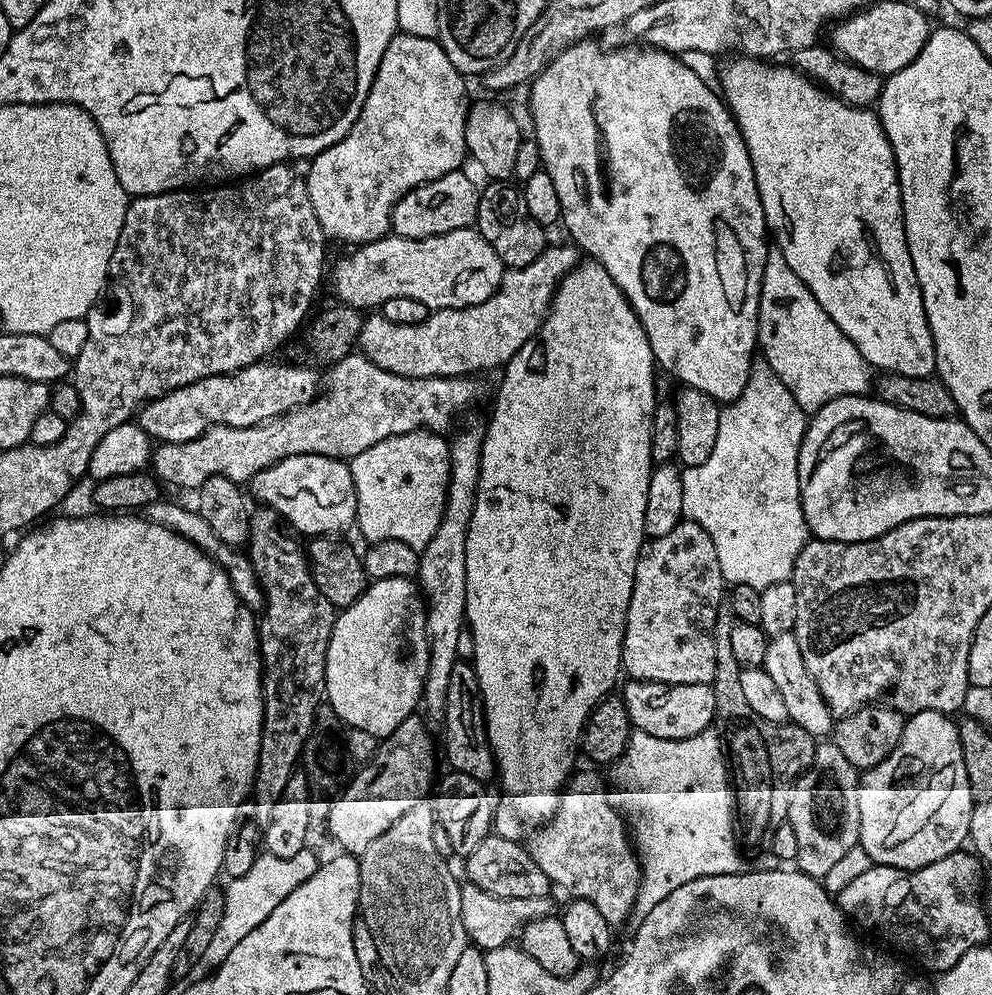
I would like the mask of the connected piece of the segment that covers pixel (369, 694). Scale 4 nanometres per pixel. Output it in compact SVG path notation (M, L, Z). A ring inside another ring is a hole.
M409 578L371 581L358 602L343 609L336 617L326 654L326 704L336 711L338 719L345 720L349 729L357 728L383 738L398 730L400 723L417 711L424 694L427 673L426 604L417 585Z

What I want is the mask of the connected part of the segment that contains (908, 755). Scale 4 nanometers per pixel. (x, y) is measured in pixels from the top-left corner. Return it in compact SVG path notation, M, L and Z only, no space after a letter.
M934 710L919 712L904 721L902 738L878 766L867 769L860 777L858 790L858 818L860 842L873 865L892 860L892 812L972 812L973 801L968 800L972 787L966 778L966 762L962 758L962 742L957 721L951 715Z

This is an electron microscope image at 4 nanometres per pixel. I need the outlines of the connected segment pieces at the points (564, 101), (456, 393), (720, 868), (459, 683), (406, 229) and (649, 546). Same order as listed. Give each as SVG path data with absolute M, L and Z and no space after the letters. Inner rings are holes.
M585 38L575 44L568 45L567 48L557 51L545 63L542 71L531 81L530 89L532 93L528 96L528 108L532 111L532 124L536 127L534 139L538 150L540 151L540 162L543 171L550 174L550 178L554 182L554 190L558 194L558 202L560 203L560 218L563 227L568 227L571 243L575 244L577 249L585 257L591 258L596 263L603 266L606 274L610 274L610 278L614 278L614 282L618 282L618 286L622 290L622 294L630 302L630 306L634 310L634 314L638 318L638 322L642 326L642 330L646 330L646 338L650 342L650 350L654 354L657 365L661 369L664 368L672 376L677 376L681 381L681 385L693 388L694 390L702 390L702 394L710 394L721 402L735 402L742 390L746 386L746 382L752 376L754 367L754 359L752 355L757 355L758 352L758 337L760 334L760 287L762 286L762 270L766 266L766 254L770 247L769 237L766 235L766 225L764 222L764 211L762 210L762 202L758 194L758 186L754 178L754 166L750 162L750 154L746 150L746 142L740 133L740 127L736 125L736 119L732 117L732 113L728 110L728 105L718 95L717 89L712 88L695 72L692 68L687 68L683 64L679 55L671 52L665 52L662 48L653 46L639 46L640 48L616 48L613 52L607 52L604 48L599 48L595 44L595 39ZM588 88L596 96L588 96Z
M363 354L342 358L327 372L322 391L308 405L284 412L266 423L250 427L216 424L190 442L157 445L150 463L153 473L165 485L191 490L197 490L214 475L246 484L254 474L284 457L314 453L315 456L351 458L391 436L421 430L447 433L456 415L474 407L484 396L483 386L476 381L479 379L472 376L406 378L374 366Z
M715 727L702 730L702 734L694 734L694 738L681 740L654 738L654 734L633 731L626 750L611 765L610 772L614 803L630 829L636 857L640 860L640 889L634 909L637 917L650 914L666 894L674 894L674 890L678 890L678 886L686 886L686 882L707 876L729 876L741 871L740 856L736 853L738 832L734 827L730 768L726 763L722 737Z
M458 662L454 666L454 670L450 670L450 686L446 690L446 710L444 711L444 723L442 725L442 731L444 731L444 752L448 755L447 767L453 772L461 772L462 774L470 774L470 778L475 780L483 780L485 782L491 781L491 776L497 775L498 769L496 766L496 758L492 755L492 747L488 741L488 727L484 724L484 701L480 698L480 683L478 682L478 674L476 673L475 667L468 662Z
M464 170L442 174L442 178L419 184L403 196L392 211L391 231L402 238L430 238L450 234L450 230L473 227L478 214L480 188Z
M687 518L680 521L670 534L651 538L640 549L634 570L634 586L624 623L624 641L620 663L631 679L659 684L711 684L714 678L714 622L718 606L726 599L724 565L718 558L714 538Z

